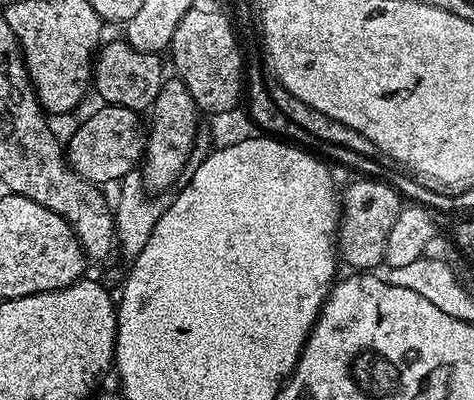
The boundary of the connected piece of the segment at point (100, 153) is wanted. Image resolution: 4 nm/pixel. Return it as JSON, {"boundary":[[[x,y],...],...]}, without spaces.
{"boundary":[[[99,105],[99,110],[91,118],[86,118],[74,130],[74,135],[64,146],[64,153],[70,167],[82,178],[95,184],[102,182],[121,183],[126,174],[135,173],[136,167],[143,161],[146,149],[146,134],[144,133],[144,118],[141,113],[132,108],[120,108],[119,106]]]}

